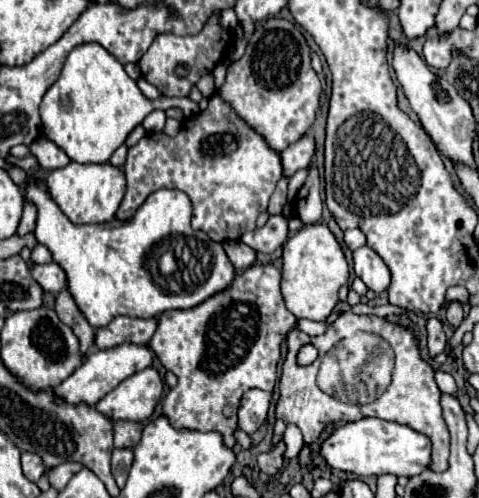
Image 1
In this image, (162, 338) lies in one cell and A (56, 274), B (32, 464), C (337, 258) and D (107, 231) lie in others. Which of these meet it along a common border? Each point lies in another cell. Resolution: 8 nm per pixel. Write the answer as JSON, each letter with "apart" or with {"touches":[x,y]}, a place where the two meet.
{"A":"apart","B":"apart","C":{"touches":[282,297]},"D":{"touches":[201,302]}}

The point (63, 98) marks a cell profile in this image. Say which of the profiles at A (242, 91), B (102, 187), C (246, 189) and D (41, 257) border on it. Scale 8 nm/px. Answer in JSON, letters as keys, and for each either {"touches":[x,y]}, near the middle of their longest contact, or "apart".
{"A":"apart","B":{"touches":[89,162]},"C":{"touches":[192,115]},"D":"apart"}

